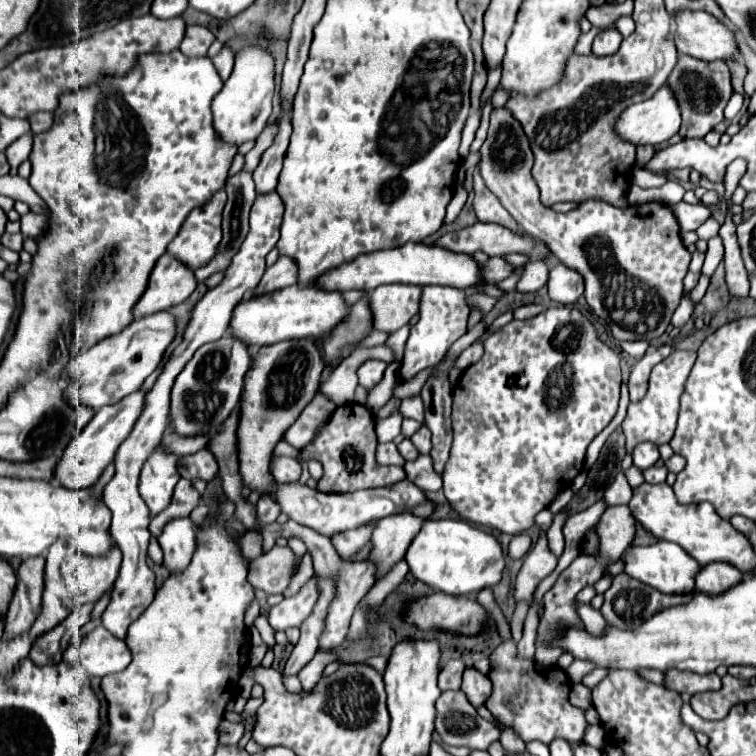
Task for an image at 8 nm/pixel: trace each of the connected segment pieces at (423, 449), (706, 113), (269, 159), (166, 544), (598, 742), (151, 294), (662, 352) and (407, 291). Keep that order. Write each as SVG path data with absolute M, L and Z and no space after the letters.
M422 426L410 440L414 442L414 446L418 448L420 454L428 454L430 452L430 446L432 446L430 444L430 430L426 426Z
M678 56L678 62L672 74L668 76L666 84L674 92L674 98L678 100L678 106L680 106L682 126L678 134L682 138L704 138L718 122L724 120L724 108L732 96L730 72L724 60L702 62L690 56Z
M280 114L280 132L278 132L274 144L262 154L262 160L260 160L258 168L254 170L254 182L256 182L258 194L270 194L276 190L278 174L282 170L282 158L288 148L290 134L292 134L292 124L284 114Z
M178 518L166 524L162 530L158 542L164 550L164 566L170 574L182 572L194 554L196 540L194 534L198 532L198 526L190 518Z
M589 724L583 741L596 748L604 747L607 744L606 733L601 725Z
M164 254L150 274L146 292L134 306L134 316L156 314L184 302L196 290L196 284L194 272L184 262Z
M660 346L652 352L648 352L642 360L636 362L636 366L630 372L630 380L628 380L628 390L630 390L630 402L638 402L646 390L648 390L648 376L652 372L652 368L662 362L664 358L668 358L672 352L672 346Z
M386 284L370 294L374 328L396 332L420 310L422 288L412 284Z

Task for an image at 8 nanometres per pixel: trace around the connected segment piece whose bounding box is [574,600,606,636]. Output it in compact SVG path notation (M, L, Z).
M574 602L576 604L576 612L578 612L578 618L582 620L582 624L584 624L584 628L588 630L588 632L592 632L594 636L600 636L600 632L604 630L604 626L606 626L606 620L604 620L604 616L600 614L600 610L594 610L592 608L592 604L582 604L582 602Z

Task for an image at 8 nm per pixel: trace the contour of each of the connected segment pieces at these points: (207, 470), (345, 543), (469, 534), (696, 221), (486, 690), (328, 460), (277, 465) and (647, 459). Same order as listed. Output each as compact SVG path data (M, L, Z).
M202 450L190 456L182 456L178 462L178 472L188 480L210 482L218 476L218 462L210 450Z
M360 526L354 530L346 530L342 534L336 534L332 538L332 544L340 556L348 558L356 554L366 544L366 540L370 540L370 534L372 534L372 526Z
M452 518L426 520L406 552L406 562L418 580L434 590L454 596L478 594L482 588L496 586L502 580L506 566L502 546L492 534L474 528L464 520Z
M678 202L678 204L670 204L670 208L676 214L676 220L678 220L678 224L684 232L696 230L700 224L706 222L706 218L712 216L710 208L704 206L704 204L692 206L692 204L686 204L686 202Z
M466 668L464 680L462 680L462 692L466 694L468 702L470 702L474 708L478 708L478 706L482 706L482 704L488 700L490 692L492 692L492 682L490 682L490 678L488 678L486 674L482 674L480 670L476 670L476 668Z
M346 404L334 410L330 422L324 426L320 436L306 450L302 450L302 458L316 458L322 462L324 476L316 484L316 488L322 492L356 492L364 488L382 488L406 478L406 472L400 466L378 466L374 452L376 432L370 410L360 404Z
M274 456L274 478L276 482L296 482L300 478L300 464L294 458Z
M642 442L642 444L636 446L632 458L634 458L634 466L638 466L640 470L646 470L646 468L654 466L660 460L658 446L652 444L652 442Z

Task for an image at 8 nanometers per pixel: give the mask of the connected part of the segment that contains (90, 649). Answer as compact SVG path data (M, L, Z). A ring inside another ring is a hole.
M104 626L88 632L80 642L80 664L90 676L102 678L122 672L130 660L130 648L126 642L112 636Z

